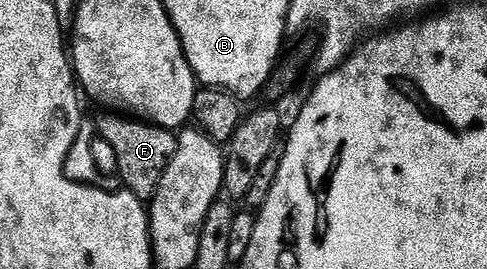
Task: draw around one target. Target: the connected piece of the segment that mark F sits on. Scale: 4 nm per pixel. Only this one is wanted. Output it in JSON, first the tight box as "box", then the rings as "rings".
{"box":[97,112,179,200],"rings":[[[119,112],[103,113],[107,114],[100,116],[97,134],[115,157],[115,166],[119,169],[118,181],[138,198],[149,200],[157,192],[161,176],[165,176],[165,168],[169,168],[169,160],[173,160],[177,152],[179,140],[176,131]]]}

